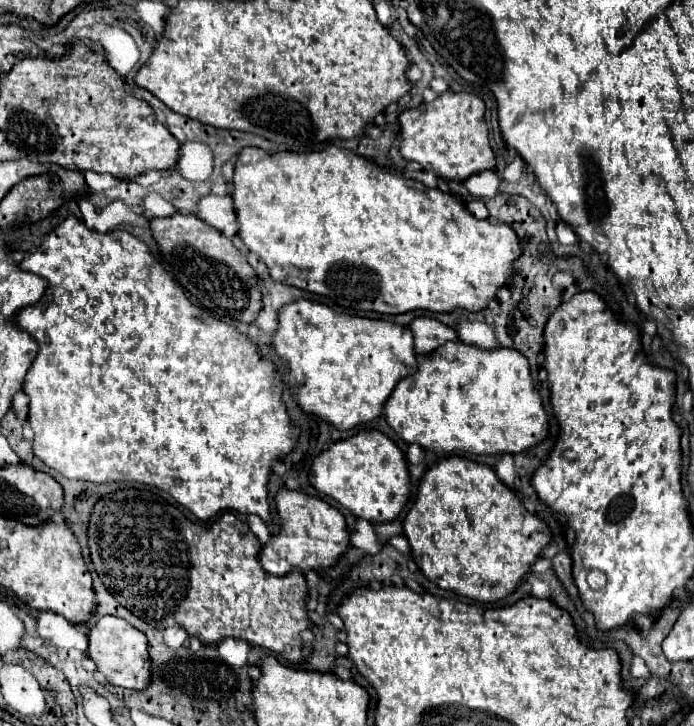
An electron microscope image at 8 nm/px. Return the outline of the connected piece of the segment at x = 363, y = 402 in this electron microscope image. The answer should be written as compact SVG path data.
M297 299L281 307L273 349L289 369L287 385L299 407L339 431L373 421L397 381L415 369L409 327L383 319L337 315L329 305L311 299Z

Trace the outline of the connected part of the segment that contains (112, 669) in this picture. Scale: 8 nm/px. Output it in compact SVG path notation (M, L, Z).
M105 615L89 629L87 637L89 637L87 655L97 665L97 671L111 685L137 689L137 691L141 687L147 687L149 677L151 677L151 665L149 665L149 655L147 655L147 637L141 631L137 631L133 625L129 625L127 621L119 617Z

